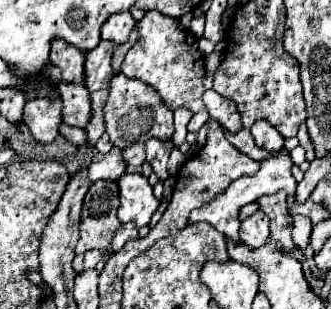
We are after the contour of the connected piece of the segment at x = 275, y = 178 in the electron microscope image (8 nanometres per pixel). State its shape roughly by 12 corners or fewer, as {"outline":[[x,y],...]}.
{"outline":[[288,150],[264,160],[254,176],[234,180],[222,196],[194,210],[240,242],[238,210],[260,196],[296,192]]}

